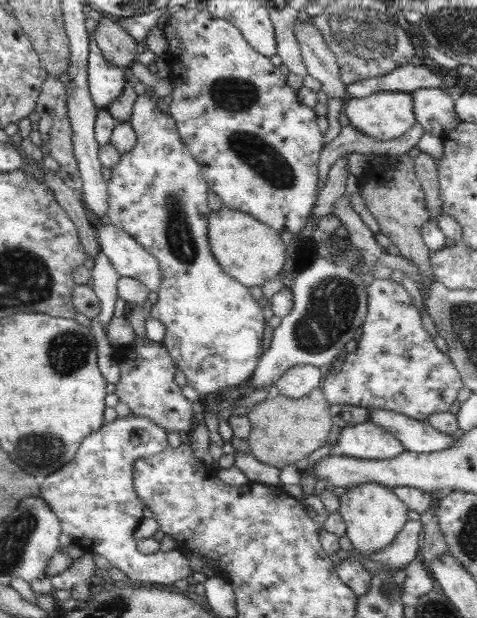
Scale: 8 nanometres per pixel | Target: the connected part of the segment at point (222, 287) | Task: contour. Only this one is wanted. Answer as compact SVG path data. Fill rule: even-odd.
M140 94L134 104L133 114L129 122L137 133L136 148L128 153L123 153L120 163L111 169L112 176L110 181L108 181L109 221L118 227L124 228L124 231L127 231L134 239L137 239L140 245L146 251L153 253L160 262L160 267L163 271L163 282L161 283L161 288L154 295L153 305L149 314L154 319L160 320L165 326L166 330L162 343L168 349L168 352L171 353L176 366L186 374L188 385L198 391L205 399L213 401L232 388L238 388L238 385L242 385L247 379L253 378L264 351L262 349L262 339L265 339L264 327L266 327L266 319L264 319L264 311L262 311L263 306L250 295L247 284L240 283L240 280L234 279L223 270L222 264L219 263L219 260L212 253L211 240L209 239L209 215L212 210L208 207L208 191L210 191L211 186L208 183L207 176L204 174L203 164L192 155L187 145L184 144L174 116L169 111L162 111L158 107L158 103L152 101L150 97Z

